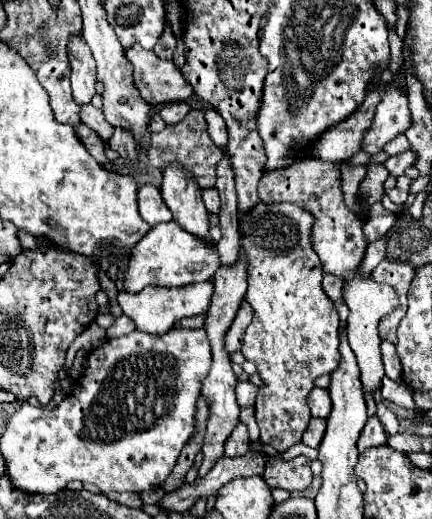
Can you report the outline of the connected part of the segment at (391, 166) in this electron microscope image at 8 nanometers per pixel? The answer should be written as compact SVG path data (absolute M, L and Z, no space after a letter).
M408 149L408 151L402 153L402 155L390 157L390 159L384 163L384 167L386 167L388 175L392 175L392 177L400 177L400 175L404 175L406 167L410 167L414 161L416 161L416 155Z

